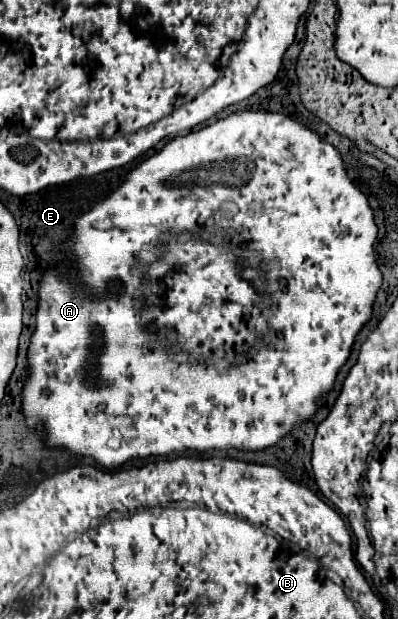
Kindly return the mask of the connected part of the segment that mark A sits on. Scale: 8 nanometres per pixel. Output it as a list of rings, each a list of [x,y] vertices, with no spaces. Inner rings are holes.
[[[265,111],[233,113],[227,119],[219,119],[217,123],[213,123],[209,127],[203,127],[201,131],[195,131],[195,133],[189,133],[185,137],[173,139],[157,155],[149,157],[137,169],[133,169],[127,175],[127,179],[115,191],[109,193],[109,197],[105,197],[101,203],[97,203],[93,209],[89,209],[87,213],[83,213],[75,221],[75,233],[69,239],[69,247],[77,255],[77,267],[81,271],[83,285],[87,287],[87,291],[81,291],[81,289],[73,287],[71,283],[57,279],[55,273],[47,273],[45,279],[41,281],[37,325],[35,325],[33,339],[31,339],[31,345],[29,345],[31,371],[29,371],[29,379],[25,381],[25,387],[23,387],[23,411],[25,411],[25,417],[27,417],[27,425],[31,429],[41,429],[43,427],[49,447],[65,447],[71,453],[93,457],[95,461],[99,461],[101,465],[105,465],[109,469],[119,467],[127,459],[179,455],[184,453],[185,449],[207,451],[207,449],[237,447],[237,449],[257,451],[257,449],[265,449],[265,447],[275,445],[297,423],[309,419],[315,413],[315,409],[317,409],[315,401],[333,387],[335,375],[337,375],[339,367],[347,361],[347,357],[351,353],[351,345],[353,345],[359,329],[371,317],[371,307],[373,307],[375,295],[381,287],[381,271],[377,269],[377,261],[375,261],[375,253],[373,253],[375,237],[377,237],[377,225],[373,221],[373,211],[367,203],[367,197],[347,177],[341,155],[337,153],[337,149],[329,143],[323,143],[317,133],[309,131],[307,127],[299,125],[297,121],[293,121],[293,119],[289,119],[281,113],[265,113]],[[189,169],[199,169],[199,185],[179,185],[179,179],[183,175],[187,175]],[[219,231],[221,233],[227,233],[227,231],[239,233],[239,237],[243,239],[241,247],[251,249],[259,255],[259,271],[263,275],[265,291],[273,291],[273,295],[289,295],[289,299],[285,301],[285,315],[289,315],[289,319],[287,319],[287,323],[283,323],[283,327],[277,327],[277,335],[273,335],[271,329],[269,329],[269,319],[273,315],[271,297],[257,291],[259,289],[257,285],[261,285],[261,279],[257,279],[257,269],[241,267],[239,257],[235,257],[229,249],[219,247],[219,245],[211,245],[211,243],[207,243],[199,237],[199,235],[203,235],[211,241],[217,241]],[[173,235],[175,237],[185,235],[185,237],[173,241],[171,251],[165,253],[163,259],[151,263],[149,269],[147,269],[149,293],[145,297],[145,303],[147,305],[161,305],[161,307],[151,307],[145,313],[145,323],[155,325],[159,329],[167,327],[167,331],[165,331],[167,343],[175,351],[177,349],[189,351],[189,355],[217,355],[217,361],[221,361],[221,359],[227,359],[225,353],[229,353],[229,359],[231,359],[231,351],[239,349],[243,355],[235,355],[233,357],[235,361],[227,363],[223,369],[219,369],[213,361],[193,361],[193,359],[179,361],[179,359],[175,359],[175,355],[171,351],[167,351],[167,347],[163,347],[161,339],[153,331],[149,331],[149,327],[141,319],[141,309],[139,309],[139,303],[135,301],[137,299],[135,297],[141,297],[146,293],[147,286],[144,273],[147,262],[135,264],[133,259],[143,250],[150,252],[154,257],[153,259],[157,259],[162,254],[163,247],[167,247],[167,239],[171,239]],[[115,279],[119,279],[123,283],[123,291],[119,291],[119,293],[115,291],[113,285],[109,285]],[[95,341],[103,341],[103,349],[101,349],[103,353],[99,353],[97,357],[91,355],[91,345]],[[89,363],[93,363],[95,371],[97,371],[97,383],[95,385],[85,385],[85,369],[89,367]],[[109,417],[127,417],[127,419],[131,419],[131,425],[133,425],[137,437],[133,441],[127,441],[121,435],[121,431],[115,429],[109,423]]]

